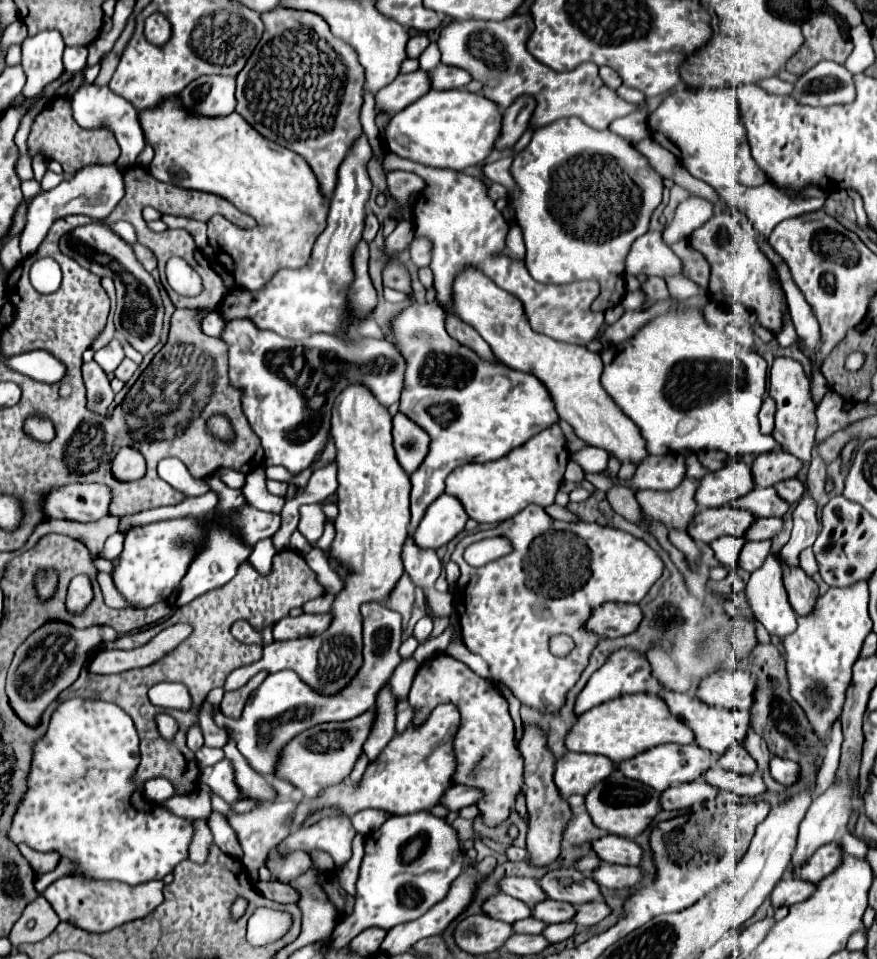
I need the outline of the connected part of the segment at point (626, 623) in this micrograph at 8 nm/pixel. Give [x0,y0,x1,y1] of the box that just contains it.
[590,604,642,638]

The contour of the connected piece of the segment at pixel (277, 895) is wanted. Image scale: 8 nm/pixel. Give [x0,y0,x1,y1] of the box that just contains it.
[256,880,300,904]

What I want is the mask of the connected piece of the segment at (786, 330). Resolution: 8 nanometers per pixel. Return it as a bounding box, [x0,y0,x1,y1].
[776,314,796,346]

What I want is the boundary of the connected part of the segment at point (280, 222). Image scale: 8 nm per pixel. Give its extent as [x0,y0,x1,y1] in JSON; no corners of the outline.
[138,96,330,292]

